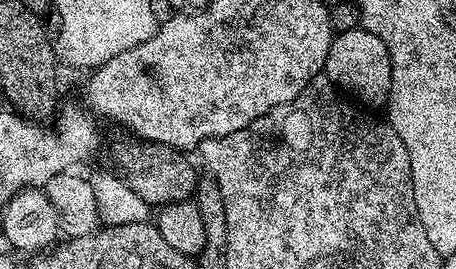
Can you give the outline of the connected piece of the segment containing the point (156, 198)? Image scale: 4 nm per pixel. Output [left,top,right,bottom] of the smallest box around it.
[111,139,197,207]

